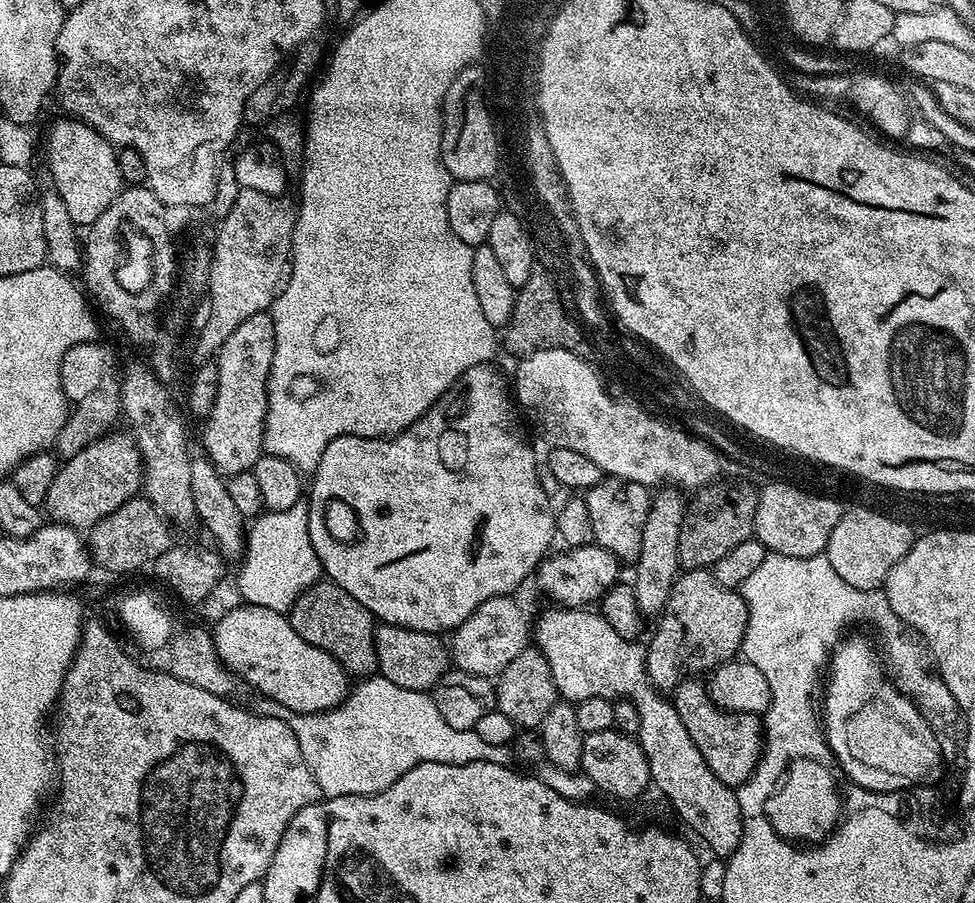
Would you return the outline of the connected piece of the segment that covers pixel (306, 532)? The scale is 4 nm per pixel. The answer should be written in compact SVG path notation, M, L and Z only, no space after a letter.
M301 502L294 505L290 510L282 510L281 512L268 512L266 518L268 518L268 524L256 524L247 529L246 532L246 555L243 557L240 568L240 600L245 604L253 604L254 606L262 606L266 610L274 610L275 612L282 612L285 614L291 613L292 604L298 599L299 596L304 593L307 588L312 587L321 579L322 569L320 566L320 559L318 554L314 550L312 545L312 539L310 538L310 526L308 525L308 504Z

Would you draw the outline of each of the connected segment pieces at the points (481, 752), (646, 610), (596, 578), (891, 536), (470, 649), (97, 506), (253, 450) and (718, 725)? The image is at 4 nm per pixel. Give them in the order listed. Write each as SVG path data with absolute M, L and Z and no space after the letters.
M379 674L359 681L358 688L353 687L343 704L331 708L328 712L295 712L278 702L267 698L257 699L255 711L284 720L290 730L298 738L298 746L312 767L314 778L318 782L321 793L325 797L334 796L372 796L376 792L386 790L406 770L418 766L422 762L442 762L443 764L469 764L485 760L495 764L511 765L514 752L508 746L490 746L490 742L482 742L475 730L454 730L454 726L446 723L446 718L438 714L438 706L432 701L428 692L406 690L402 686L394 686L385 676Z
M668 488L659 492L653 497L650 514L647 516L646 526L643 527L642 548L638 560L635 561L636 572L632 578L636 604L646 616L656 616L664 611L664 606L672 593L673 582L681 569L678 539L681 538L681 524L684 521L686 506L679 491Z
M598 543L577 548L565 547L563 551L553 551L545 556L534 573L534 580L540 583L541 590L553 600L553 605L578 609L595 605L621 579L621 560Z
M856 506L845 511L838 526L834 526L826 555L830 566L834 566L835 572L846 582L850 582L850 586L858 590L879 589L890 570L912 549L912 530L912 524L896 521L894 516L888 516L886 512L874 516L871 512L865 512L860 506Z
M499 596L482 602L482 606L478 606L478 610L474 610L474 614L451 633L450 660L459 671L499 677L500 672L529 647L530 620L528 624L523 610L514 601L512 596Z
M115 432L101 436L63 461L54 482L50 482L50 490L43 502L49 521L77 530L91 530L100 519L113 514L114 510L141 491L144 455L140 452L137 437Z
M267 311L251 314L227 338L218 353L218 398L207 413L204 448L212 465L225 477L251 472L264 452L264 422L268 419L268 379L276 353L276 324Z
M689 678L681 682L674 690L674 703L678 710L678 718L682 718L682 726L686 726L686 734L690 734L690 738L694 738L694 746L698 746L698 750L702 754L702 758L706 758L706 766L710 766L710 770L714 770L714 774L720 781L728 785L729 788L735 790L744 784L751 776L757 775L758 769L760 768L760 758L764 754L764 730L762 727L762 720L759 715L751 712L725 712L724 709L718 707L715 702L712 701L712 697L708 694L708 689L702 683L699 684L699 679Z

